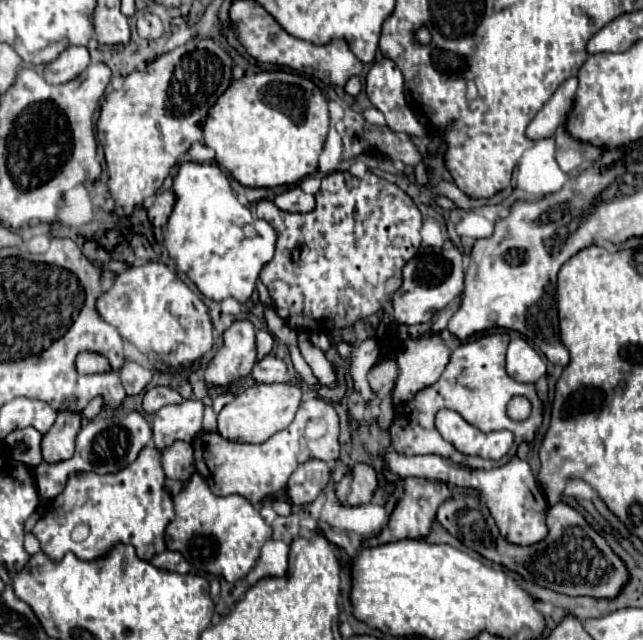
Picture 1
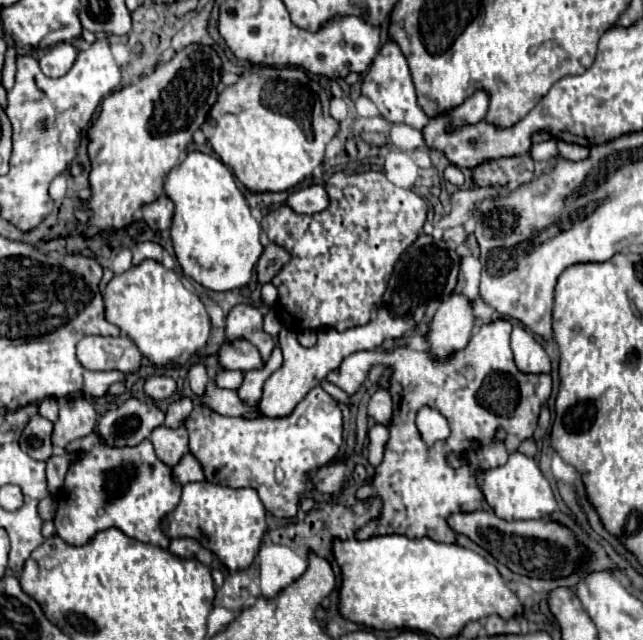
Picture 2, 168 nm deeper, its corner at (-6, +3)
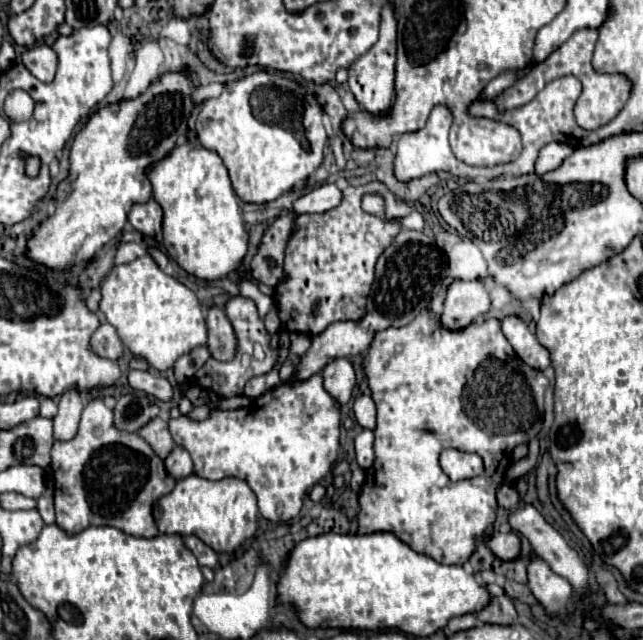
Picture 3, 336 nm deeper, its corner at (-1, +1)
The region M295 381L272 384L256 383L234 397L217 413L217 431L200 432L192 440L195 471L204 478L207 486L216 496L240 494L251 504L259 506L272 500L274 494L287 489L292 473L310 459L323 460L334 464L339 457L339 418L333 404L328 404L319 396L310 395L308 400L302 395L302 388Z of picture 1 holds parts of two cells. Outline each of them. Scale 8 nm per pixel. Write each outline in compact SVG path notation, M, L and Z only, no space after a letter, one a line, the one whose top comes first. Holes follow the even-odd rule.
M295 381L272 384L256 383L234 397L217 413L217 432L234 442L262 443L276 432L284 430L294 420L300 403L305 398Z
M319 396L305 397L288 427L276 432L262 443L245 443L228 440L215 432L200 432L192 440L195 471L204 478L216 496L240 494L251 504L259 506L272 500L274 494L287 489L292 473L310 459L334 464L339 457L339 418L333 404Z

